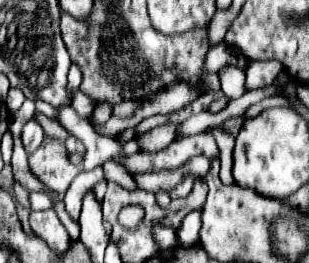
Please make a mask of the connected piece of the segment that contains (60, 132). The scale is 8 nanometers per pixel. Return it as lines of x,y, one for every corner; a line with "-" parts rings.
36,112
36,120
45,126
45,134
65,141
71,134
56,120
49,119
42,113

